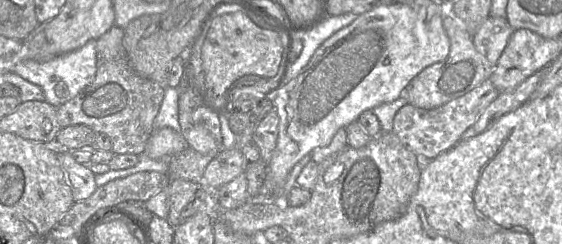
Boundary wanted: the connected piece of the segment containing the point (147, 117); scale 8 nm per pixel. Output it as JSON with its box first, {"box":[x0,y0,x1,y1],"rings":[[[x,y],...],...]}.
{"box":[56,25,165,155],"rings":[[[113,25],[96,39],[95,77],[78,95],[56,108],[57,120],[61,128],[85,125],[96,134],[107,135],[115,155],[140,155],[153,133],[153,122],[160,110],[165,88],[132,68],[123,36],[123,28]]]}

